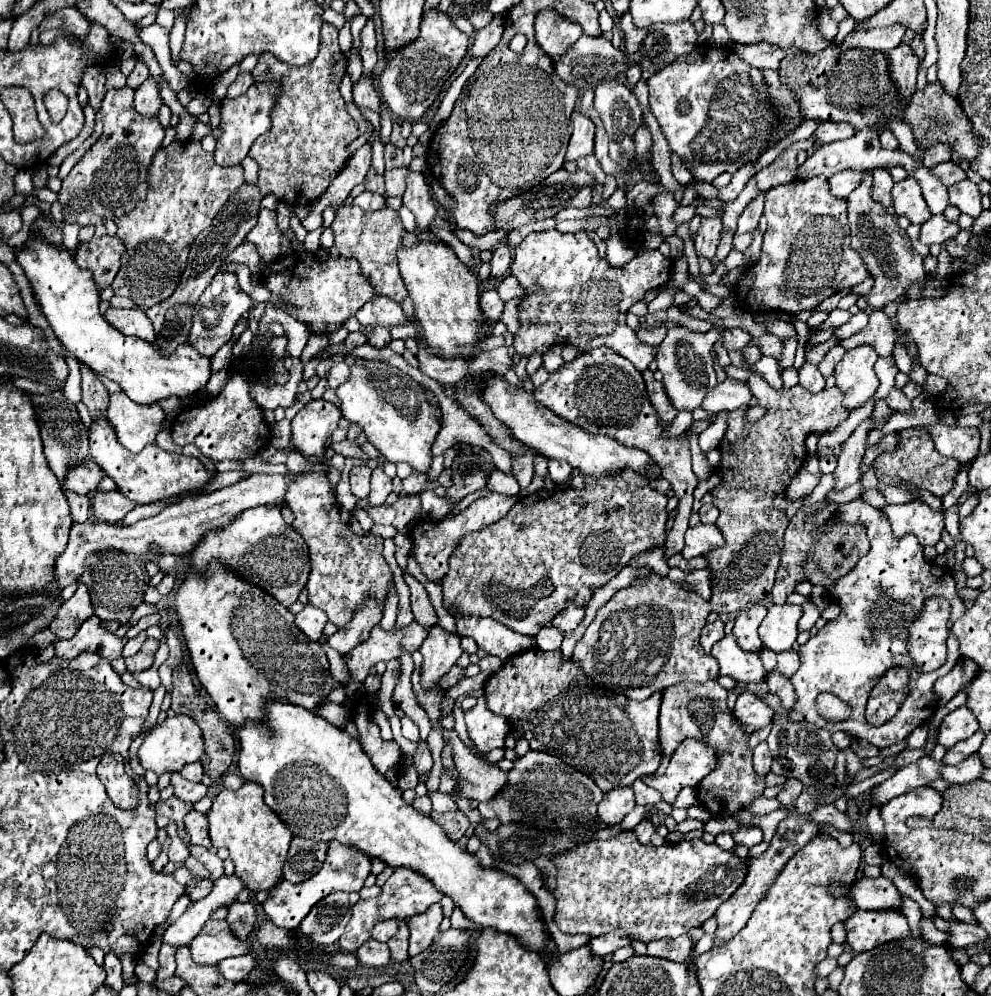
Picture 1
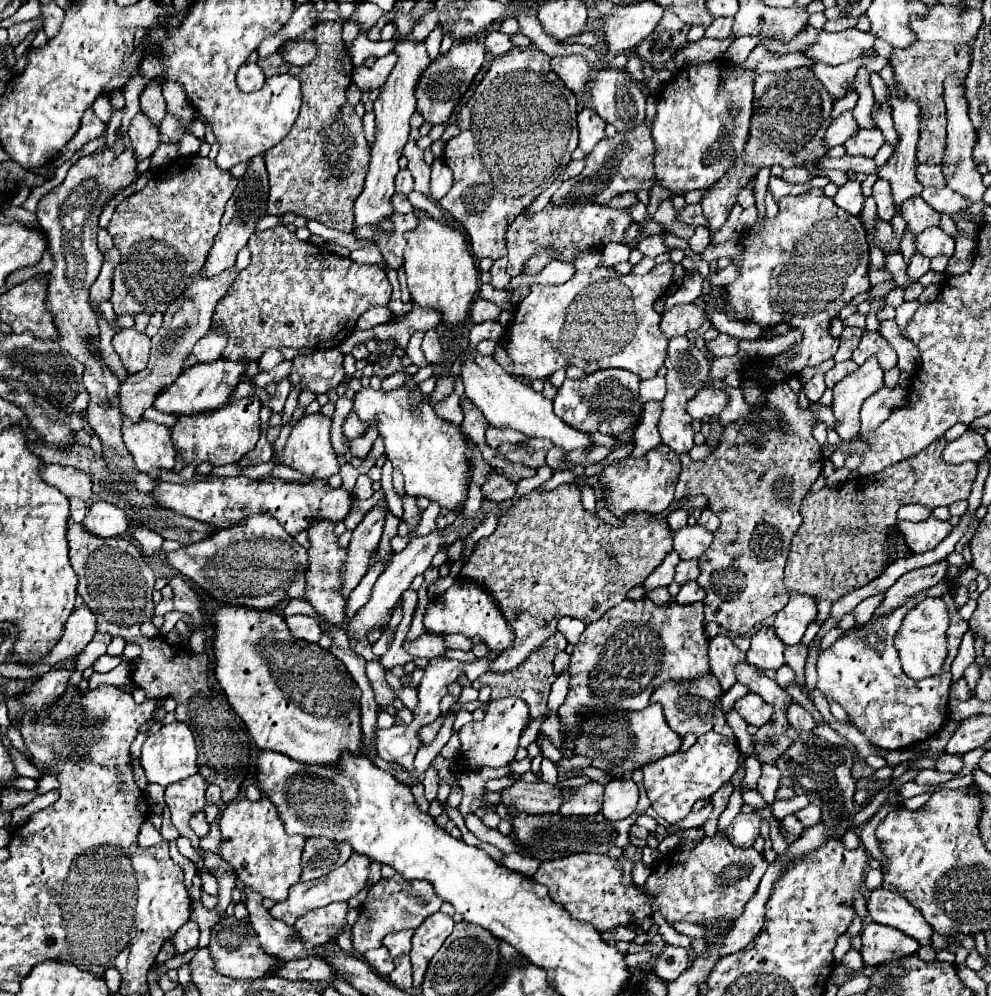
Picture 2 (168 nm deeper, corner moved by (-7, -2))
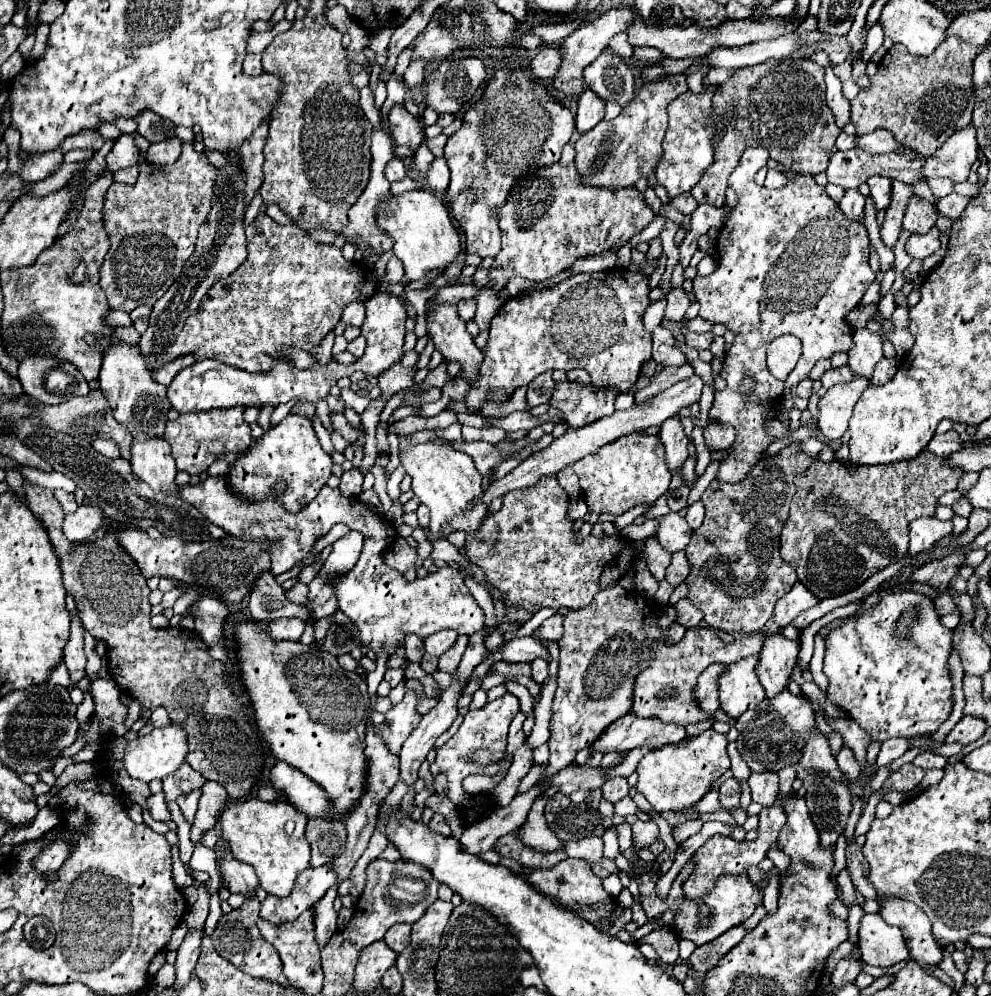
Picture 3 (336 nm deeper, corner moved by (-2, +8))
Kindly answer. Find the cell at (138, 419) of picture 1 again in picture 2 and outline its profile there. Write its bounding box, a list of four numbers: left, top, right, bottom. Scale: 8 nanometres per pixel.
[121,418,175,478]

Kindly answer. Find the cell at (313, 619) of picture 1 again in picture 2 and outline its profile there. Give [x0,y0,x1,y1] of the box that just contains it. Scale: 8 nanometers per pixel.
[285,616,321,642]

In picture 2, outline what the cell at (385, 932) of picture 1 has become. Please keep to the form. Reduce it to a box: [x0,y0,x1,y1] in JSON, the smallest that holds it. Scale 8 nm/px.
[383,930,413,958]

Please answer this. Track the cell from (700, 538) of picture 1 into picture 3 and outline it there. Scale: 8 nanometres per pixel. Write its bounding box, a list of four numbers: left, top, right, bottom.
[656,512,692,552]

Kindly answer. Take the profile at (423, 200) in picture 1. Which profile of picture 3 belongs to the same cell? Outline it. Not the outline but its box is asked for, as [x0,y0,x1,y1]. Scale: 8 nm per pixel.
[388,106,424,152]

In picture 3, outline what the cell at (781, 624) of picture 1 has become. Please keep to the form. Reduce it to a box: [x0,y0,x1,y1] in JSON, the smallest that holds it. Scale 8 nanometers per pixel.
[774,582,818,628]

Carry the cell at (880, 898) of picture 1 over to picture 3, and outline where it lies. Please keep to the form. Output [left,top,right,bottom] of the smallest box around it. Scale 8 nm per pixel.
[876,896,942,966]

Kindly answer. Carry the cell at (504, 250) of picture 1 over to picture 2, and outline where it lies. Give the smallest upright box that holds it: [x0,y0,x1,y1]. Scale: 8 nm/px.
[489,258,509,290]

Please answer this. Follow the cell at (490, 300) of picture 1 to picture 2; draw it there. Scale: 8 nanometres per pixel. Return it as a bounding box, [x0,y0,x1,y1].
[469,298,501,324]

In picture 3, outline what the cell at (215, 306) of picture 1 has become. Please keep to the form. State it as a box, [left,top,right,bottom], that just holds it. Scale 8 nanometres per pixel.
[152,354,196,386]

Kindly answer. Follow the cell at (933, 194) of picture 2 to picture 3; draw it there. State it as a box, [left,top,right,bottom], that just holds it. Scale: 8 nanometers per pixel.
[926,178,954,198]

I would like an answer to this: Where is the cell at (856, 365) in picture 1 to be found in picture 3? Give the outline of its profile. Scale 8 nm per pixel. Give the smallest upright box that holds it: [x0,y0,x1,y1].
[818,376,868,440]

